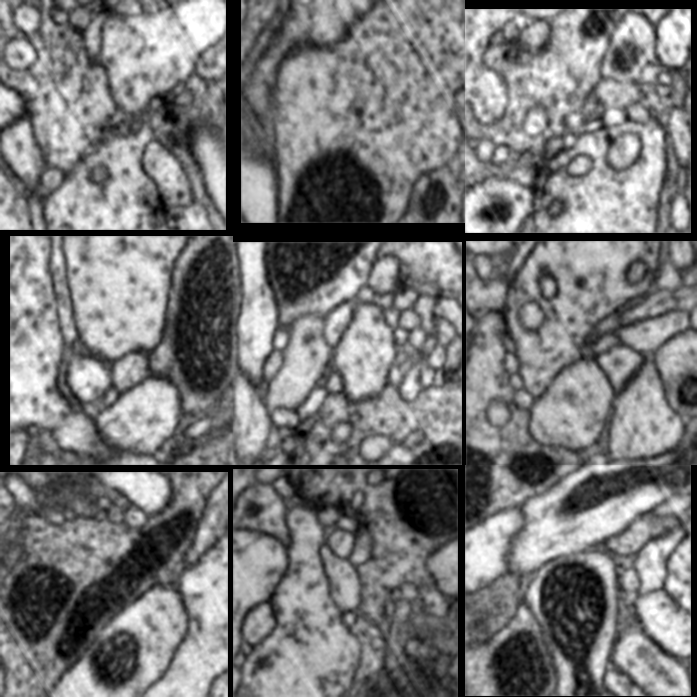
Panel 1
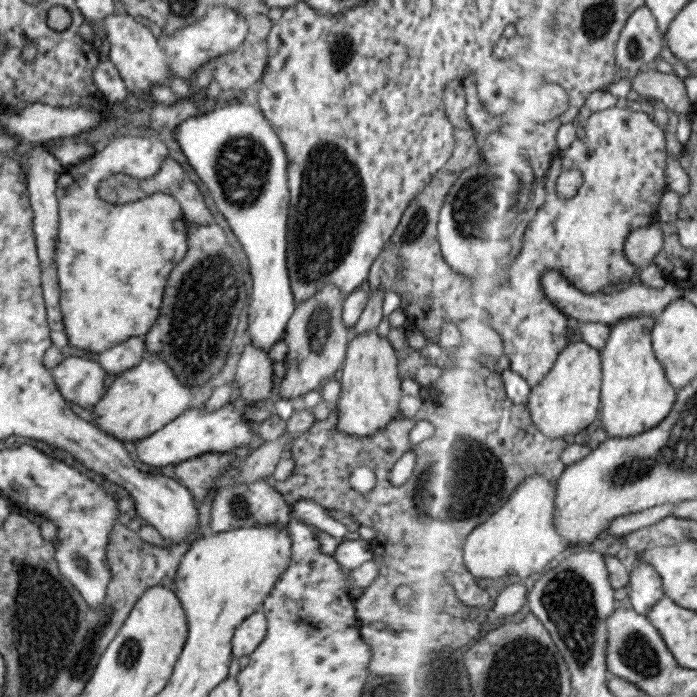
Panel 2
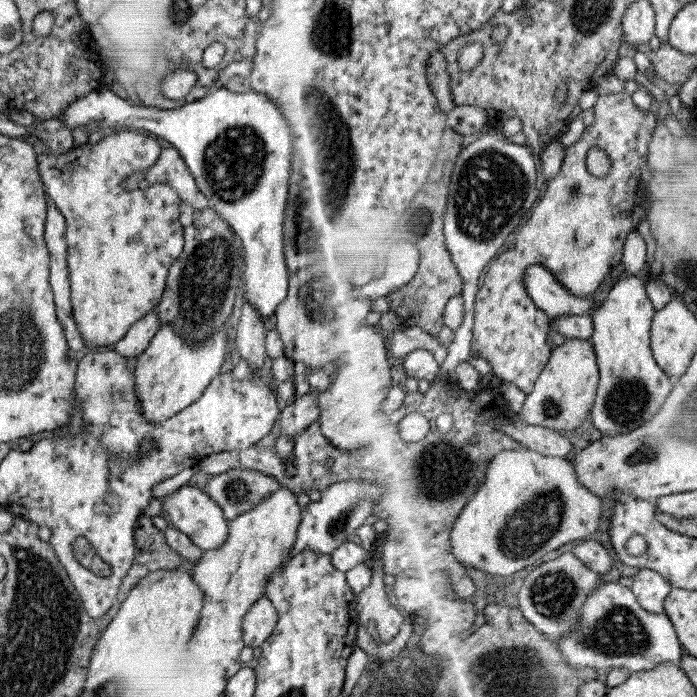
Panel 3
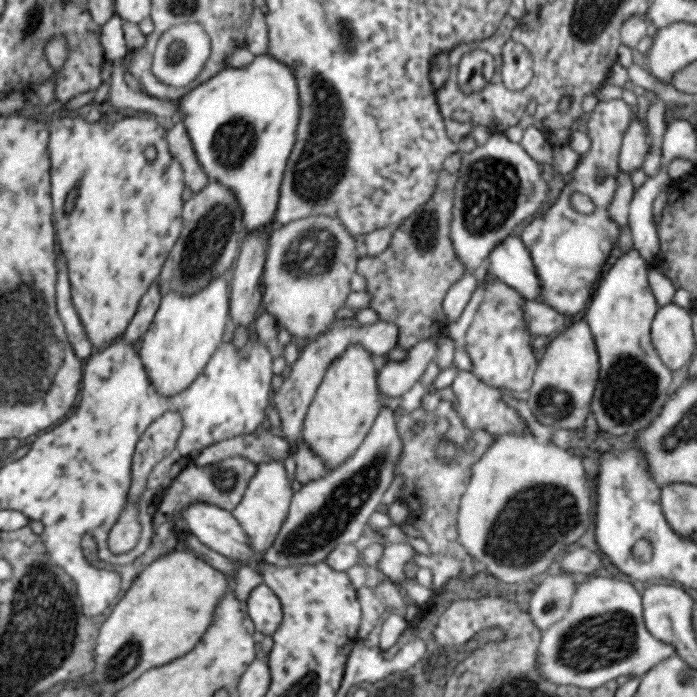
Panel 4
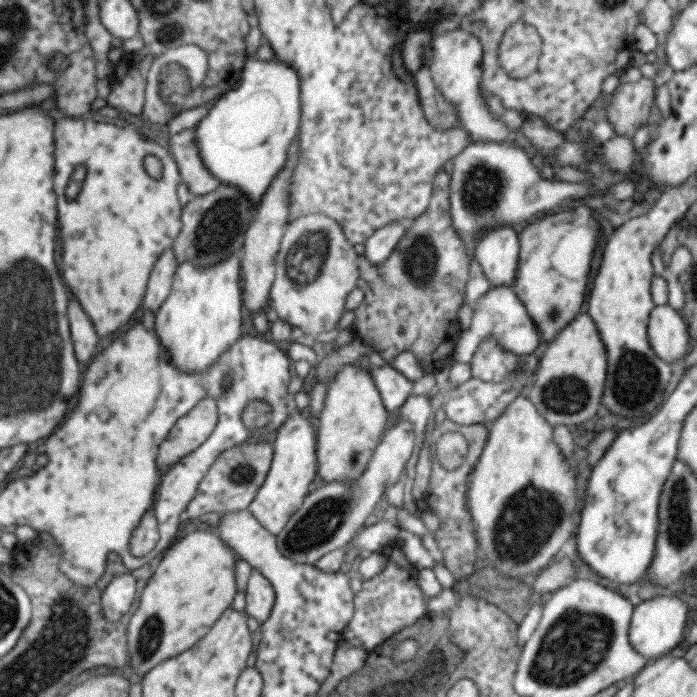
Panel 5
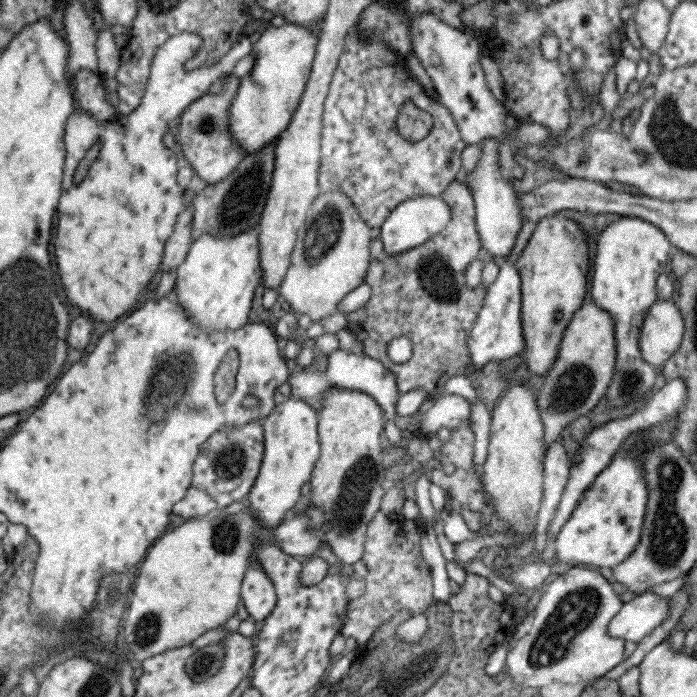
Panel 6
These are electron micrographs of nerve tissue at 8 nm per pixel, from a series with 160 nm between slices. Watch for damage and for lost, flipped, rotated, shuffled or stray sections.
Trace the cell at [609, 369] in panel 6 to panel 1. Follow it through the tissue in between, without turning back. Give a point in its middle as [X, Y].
[571, 415]

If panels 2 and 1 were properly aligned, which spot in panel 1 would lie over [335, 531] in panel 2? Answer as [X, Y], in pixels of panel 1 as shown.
[325, 524]

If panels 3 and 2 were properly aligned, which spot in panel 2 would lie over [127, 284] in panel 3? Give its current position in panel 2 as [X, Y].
[125, 288]

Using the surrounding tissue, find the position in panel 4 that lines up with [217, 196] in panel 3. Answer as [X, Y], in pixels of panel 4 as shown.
[214, 178]

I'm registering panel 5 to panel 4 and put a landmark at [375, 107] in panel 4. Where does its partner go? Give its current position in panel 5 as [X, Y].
[358, 115]

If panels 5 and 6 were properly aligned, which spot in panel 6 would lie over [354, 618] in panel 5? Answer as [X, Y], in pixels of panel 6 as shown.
[357, 615]

